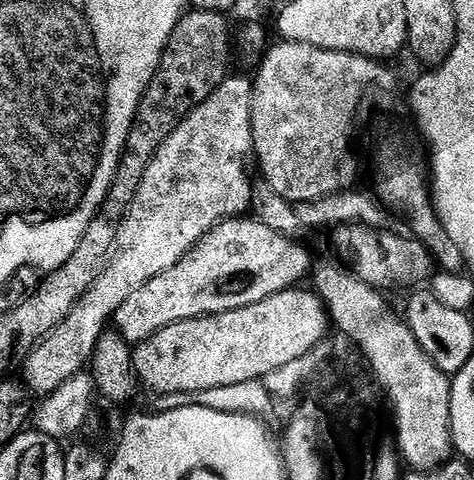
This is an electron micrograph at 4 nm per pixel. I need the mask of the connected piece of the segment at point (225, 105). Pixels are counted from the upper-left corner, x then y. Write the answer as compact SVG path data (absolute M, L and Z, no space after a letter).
M230 75L225 78L225 82L220 85L210 97L204 101L199 107L195 107L187 115L187 119L183 119L183 123L173 134L163 143L163 147L159 147L157 154L151 159L151 163L147 167L147 175L143 175L143 183L139 183L139 191L135 195L135 203L131 203L131 207L127 211L127 215L123 219L123 223L119 227L119 235L115 235L115 243L113 244L113 252L109 255L109 262L105 265L105 270L99 275L99 279L95 279L95 283L91 287L91 291L87 291L87 295L83 295L83 299L79 299L79 303L71 311L71 315L67 315L67 319L63 319L63 323L59 323L59 327L55 327L55 331L51 331L51 335L47 335L38 343L31 351L31 355L23 362L23 370L25 369L24 384L28 385L34 394L44 395L55 391L55 387L59 387L74 377L75 374L82 372L90 364L90 357L95 351L96 343L102 334L106 332L107 322L110 322L116 313L117 308L123 303L127 303L127 298L134 291L139 291L139 287L143 287L143 283L147 283L151 279L155 279L155 275L163 275L163 271L167 271L171 267L175 267L185 258L186 255L194 247L205 238L210 231L223 221L240 218L242 215L250 212L253 203L253 191L255 181L249 178L249 165L251 169L251 158L253 157L253 128L251 127L251 103L253 102L253 81L250 78L236 77Z

